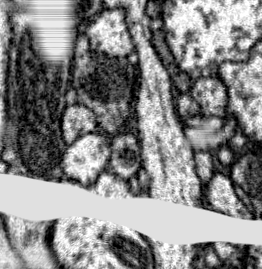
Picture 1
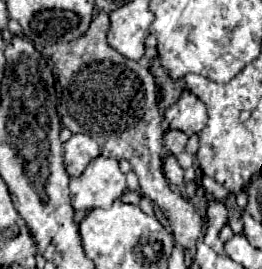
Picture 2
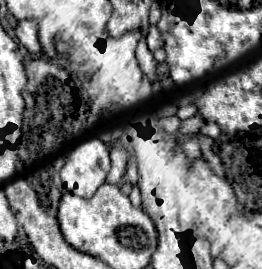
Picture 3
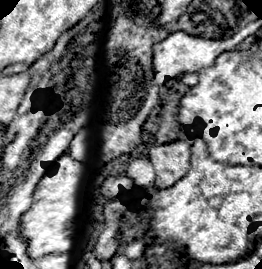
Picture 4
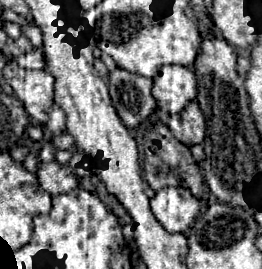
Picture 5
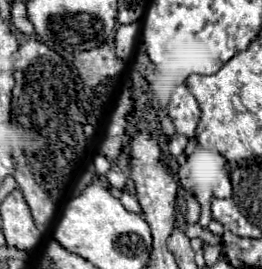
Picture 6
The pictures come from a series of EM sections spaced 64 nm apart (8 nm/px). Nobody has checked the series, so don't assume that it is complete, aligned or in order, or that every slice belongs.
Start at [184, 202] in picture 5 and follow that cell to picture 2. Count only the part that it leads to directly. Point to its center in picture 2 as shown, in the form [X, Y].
[130, 26]

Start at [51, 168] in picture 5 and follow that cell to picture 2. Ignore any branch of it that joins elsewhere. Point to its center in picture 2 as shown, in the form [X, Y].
[190, 115]

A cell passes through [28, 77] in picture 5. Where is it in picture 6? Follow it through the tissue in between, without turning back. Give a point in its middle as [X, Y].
[225, 211]

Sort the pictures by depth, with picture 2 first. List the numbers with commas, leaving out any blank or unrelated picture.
2, 4, 6, 3, 1, 5

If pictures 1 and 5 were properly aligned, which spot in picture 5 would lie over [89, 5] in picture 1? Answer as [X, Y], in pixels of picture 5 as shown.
[201, 234]

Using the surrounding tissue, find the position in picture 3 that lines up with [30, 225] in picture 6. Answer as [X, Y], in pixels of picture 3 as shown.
[5, 209]

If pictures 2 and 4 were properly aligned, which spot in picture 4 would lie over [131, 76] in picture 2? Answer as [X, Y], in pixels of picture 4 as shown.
[143, 89]

